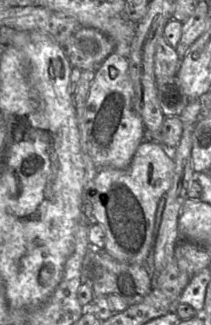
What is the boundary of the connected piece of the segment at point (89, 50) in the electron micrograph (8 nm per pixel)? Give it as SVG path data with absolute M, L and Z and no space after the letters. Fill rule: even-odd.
M82 26L64 42L63 49L72 67L96 70L114 51L114 43L100 30Z

